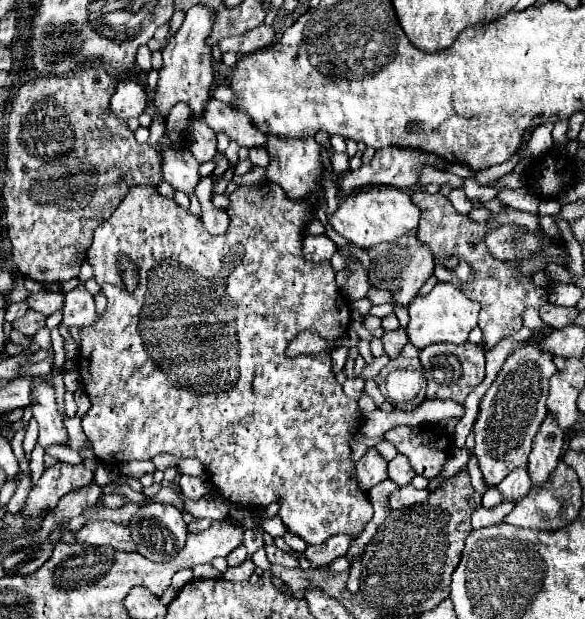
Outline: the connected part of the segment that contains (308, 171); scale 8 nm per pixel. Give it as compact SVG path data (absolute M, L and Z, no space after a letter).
M265 134L267 138L267 152L269 152L269 166L267 166L267 180L279 184L289 198L305 198L317 186L317 178L323 172L323 164L319 160L319 144L315 138L285 138L275 134Z

